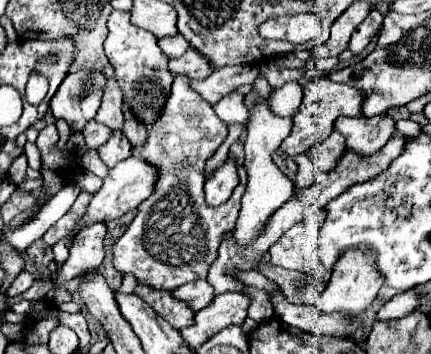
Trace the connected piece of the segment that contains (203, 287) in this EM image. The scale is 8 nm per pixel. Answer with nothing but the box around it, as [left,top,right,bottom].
[175,280,215,312]

